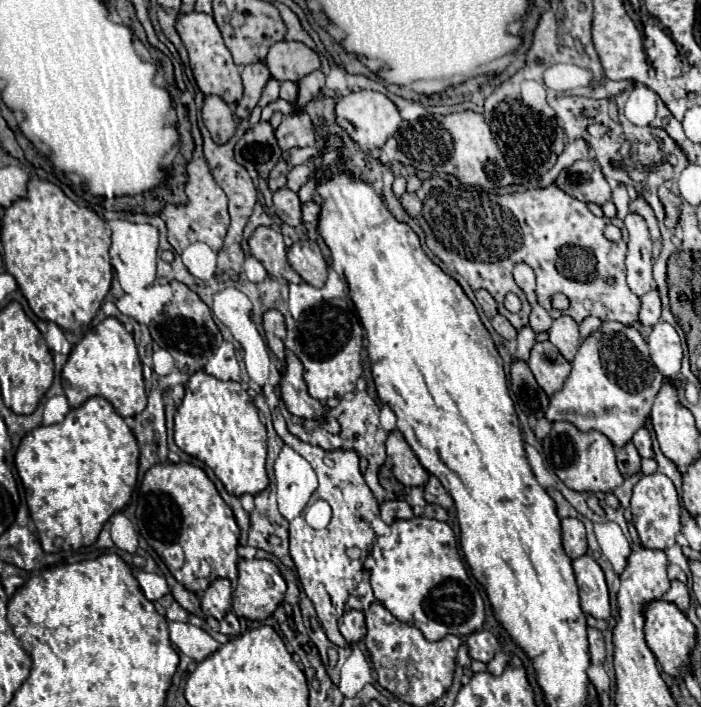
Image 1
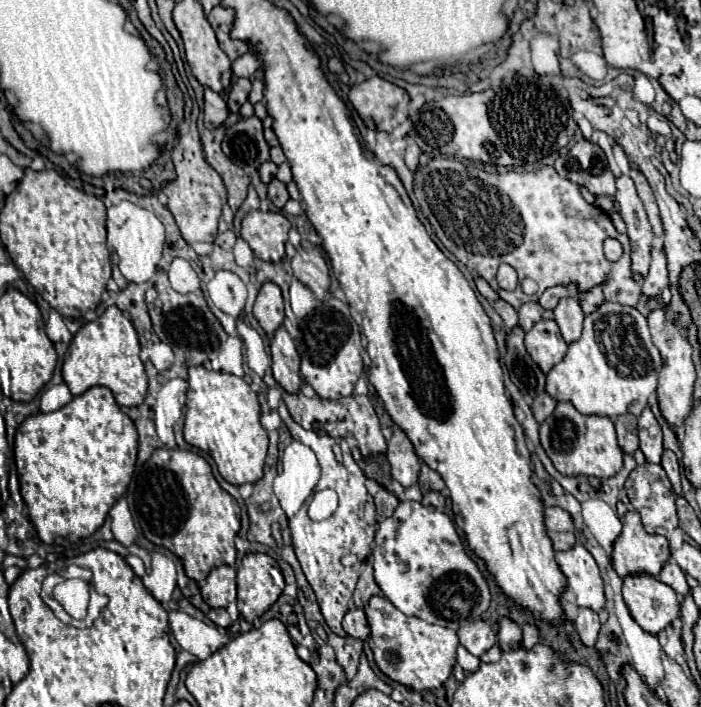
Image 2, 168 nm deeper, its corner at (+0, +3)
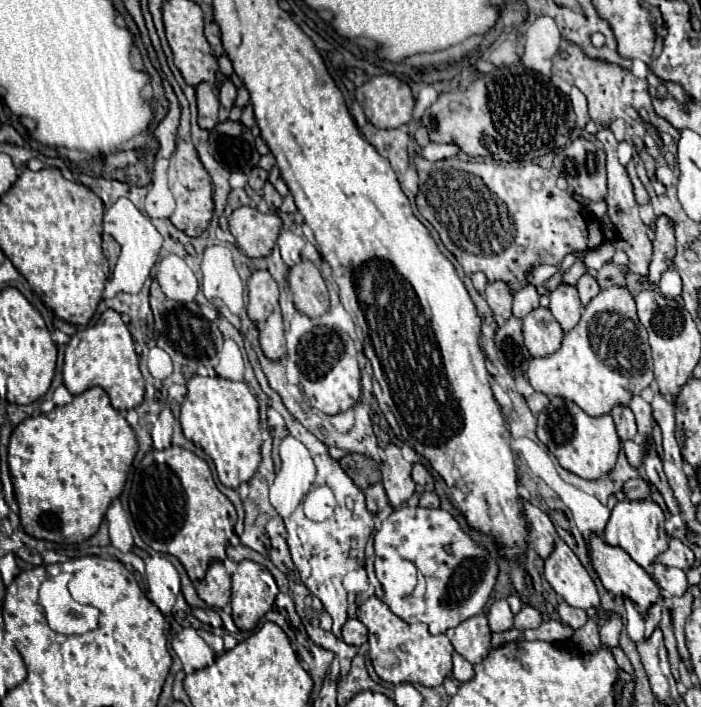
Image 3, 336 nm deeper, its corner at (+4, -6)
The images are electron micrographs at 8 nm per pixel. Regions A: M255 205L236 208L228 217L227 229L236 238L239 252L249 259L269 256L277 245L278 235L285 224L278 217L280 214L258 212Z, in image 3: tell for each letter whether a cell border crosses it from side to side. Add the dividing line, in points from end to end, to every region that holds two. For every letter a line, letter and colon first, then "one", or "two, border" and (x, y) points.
A: one

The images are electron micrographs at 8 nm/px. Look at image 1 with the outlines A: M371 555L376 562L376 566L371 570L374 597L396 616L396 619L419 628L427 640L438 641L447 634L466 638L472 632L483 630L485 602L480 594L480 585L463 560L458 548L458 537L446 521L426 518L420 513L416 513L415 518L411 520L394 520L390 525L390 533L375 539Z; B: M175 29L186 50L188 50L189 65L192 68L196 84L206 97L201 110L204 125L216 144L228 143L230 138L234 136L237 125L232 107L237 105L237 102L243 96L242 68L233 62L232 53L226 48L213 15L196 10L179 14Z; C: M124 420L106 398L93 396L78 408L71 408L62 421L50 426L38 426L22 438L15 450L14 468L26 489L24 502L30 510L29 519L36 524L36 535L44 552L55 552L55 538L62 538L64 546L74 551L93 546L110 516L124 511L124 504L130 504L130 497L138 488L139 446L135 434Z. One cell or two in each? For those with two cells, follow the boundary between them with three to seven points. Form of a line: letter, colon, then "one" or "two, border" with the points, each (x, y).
A: one
B: two, border (206, 97), (212, 94), (219, 95), (232, 106)
C: one

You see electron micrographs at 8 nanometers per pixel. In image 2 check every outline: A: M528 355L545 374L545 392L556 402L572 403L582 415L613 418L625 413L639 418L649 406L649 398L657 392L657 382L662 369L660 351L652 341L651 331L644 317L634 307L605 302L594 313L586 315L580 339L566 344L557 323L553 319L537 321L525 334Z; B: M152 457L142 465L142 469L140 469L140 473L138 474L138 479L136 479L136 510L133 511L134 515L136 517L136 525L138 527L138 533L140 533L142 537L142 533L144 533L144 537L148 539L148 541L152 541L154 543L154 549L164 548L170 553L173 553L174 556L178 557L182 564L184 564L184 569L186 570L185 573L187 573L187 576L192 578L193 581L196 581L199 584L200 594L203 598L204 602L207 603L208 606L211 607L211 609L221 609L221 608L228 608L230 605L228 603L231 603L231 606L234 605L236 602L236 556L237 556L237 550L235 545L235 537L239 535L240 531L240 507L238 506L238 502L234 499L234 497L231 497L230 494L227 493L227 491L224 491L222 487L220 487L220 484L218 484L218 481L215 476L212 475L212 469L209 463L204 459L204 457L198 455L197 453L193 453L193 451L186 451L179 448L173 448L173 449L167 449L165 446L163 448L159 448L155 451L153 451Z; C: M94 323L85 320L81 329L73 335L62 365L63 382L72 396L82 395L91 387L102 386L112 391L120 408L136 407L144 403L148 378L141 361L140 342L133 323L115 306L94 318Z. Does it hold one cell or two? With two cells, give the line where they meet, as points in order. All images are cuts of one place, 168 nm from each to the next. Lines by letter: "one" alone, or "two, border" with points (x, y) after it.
A: two, border (568, 344), (563, 357), (545, 374)
B: two, border (234, 568), (228, 564), (219, 564), (199, 584)
C: one

